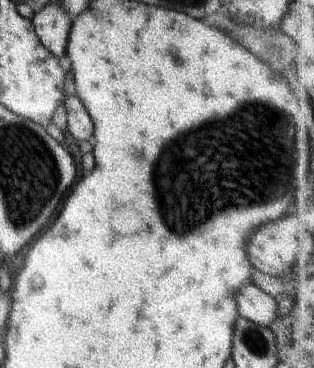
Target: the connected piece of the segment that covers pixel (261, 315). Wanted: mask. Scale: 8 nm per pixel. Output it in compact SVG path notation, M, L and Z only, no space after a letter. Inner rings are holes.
M253 283L245 284L235 292L235 304L240 316L266 327L278 316L275 299Z

